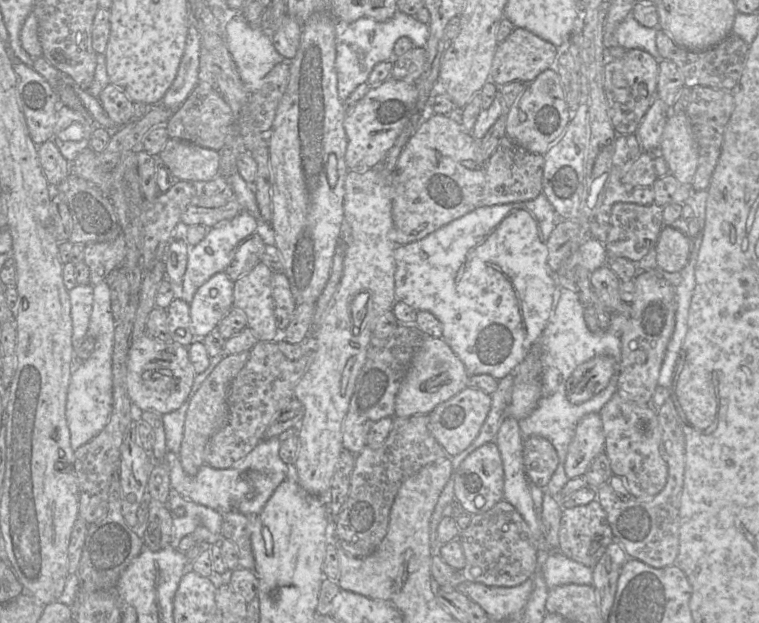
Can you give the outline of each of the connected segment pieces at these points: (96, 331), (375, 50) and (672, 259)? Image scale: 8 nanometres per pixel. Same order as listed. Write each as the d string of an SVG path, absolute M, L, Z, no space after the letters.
M106 280L93 287L93 308L87 336L95 339L95 349L87 360L76 363L71 374L66 399L66 421L73 451L91 441L105 428L113 409L112 353L115 320L111 310L110 287Z
M397 9L394 16L384 22L361 17L350 24L338 23L336 34L337 90L339 99L344 102L357 86L367 82L377 63L391 61L393 57L396 57L394 45L400 37L406 36L411 39L414 47L426 49L430 31L429 25Z
M664 225L655 245L658 266L666 272L681 272L691 253L692 239L677 229Z

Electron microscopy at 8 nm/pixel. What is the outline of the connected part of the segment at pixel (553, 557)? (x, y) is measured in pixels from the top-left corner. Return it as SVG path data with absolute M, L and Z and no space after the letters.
M559 550L538 552L541 568L548 589L566 584L592 585L593 569L576 562Z

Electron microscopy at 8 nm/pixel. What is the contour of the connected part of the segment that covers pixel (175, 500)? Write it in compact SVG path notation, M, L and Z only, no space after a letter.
M170 488L166 505L172 517L175 542L179 542L184 536L193 533L198 526L205 527L209 533L207 540L198 544L210 546L219 543L222 539L223 514L181 496L172 488Z

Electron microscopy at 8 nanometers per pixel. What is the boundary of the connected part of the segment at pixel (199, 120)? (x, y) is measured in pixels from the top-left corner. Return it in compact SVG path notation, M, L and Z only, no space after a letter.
M199 82L185 102L173 112L166 123L170 138L190 142L198 146L219 151L225 139L235 125L235 118L229 104L224 100L218 88L206 82Z

